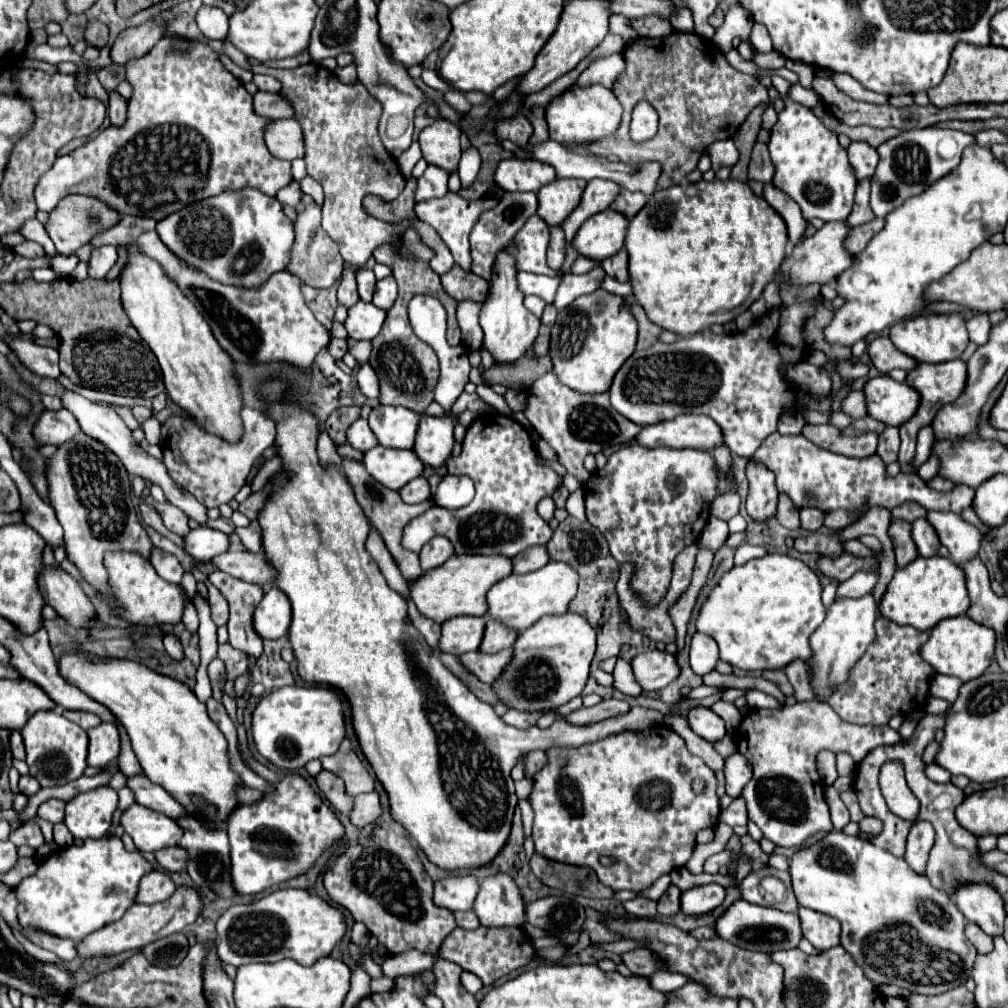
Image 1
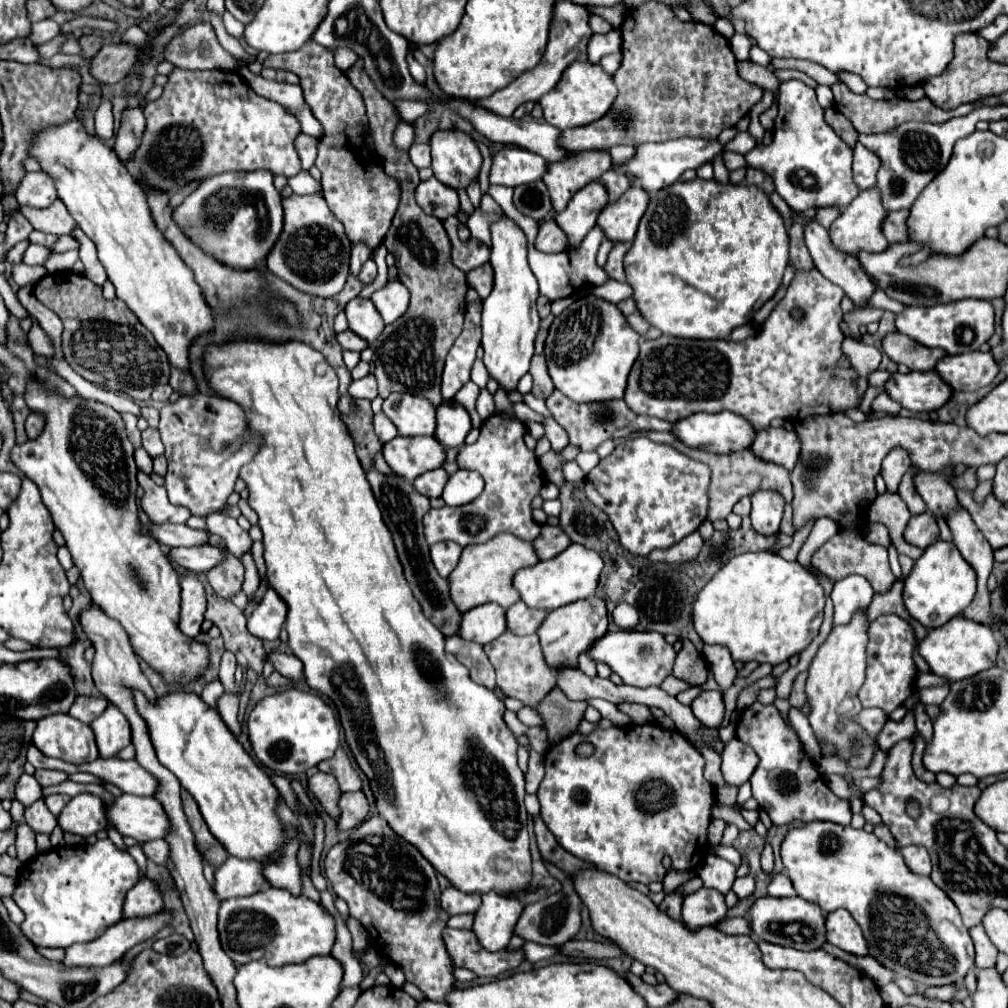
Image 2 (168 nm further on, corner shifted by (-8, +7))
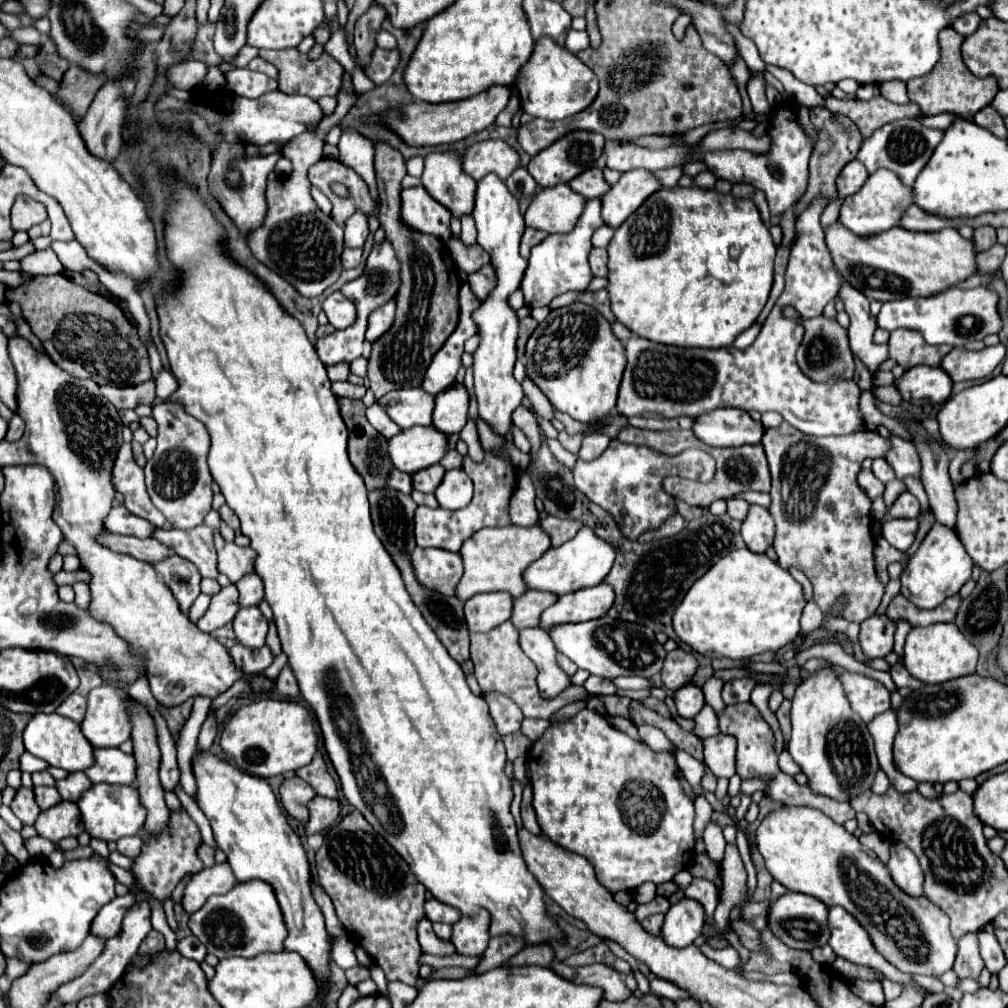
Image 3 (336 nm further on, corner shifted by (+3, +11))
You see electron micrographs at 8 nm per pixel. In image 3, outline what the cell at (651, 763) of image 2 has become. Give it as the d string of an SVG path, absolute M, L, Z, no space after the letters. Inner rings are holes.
M584 708L582 712L578 712L572 720L564 722L564 724L550 724L550 728L542 734L540 740L534 742L534 746L528 752L528 768L530 768L530 784L532 784L532 792L534 792L534 810L538 816L538 824L542 828L542 834L548 836L552 842L556 842L558 846L572 850L576 854L582 854L596 870L598 880L612 892L618 890L634 890L636 886L640 886L642 882L650 880L654 884L662 884L662 882L670 882L674 878L676 872L680 872L682 868L686 868L684 856L690 854L694 850L694 804L692 800L684 794L682 782L678 778L680 768L676 764L676 758L672 752L654 752L650 750L648 744L632 740L628 734L616 730L614 726L610 726L600 714L596 714L594 710Z

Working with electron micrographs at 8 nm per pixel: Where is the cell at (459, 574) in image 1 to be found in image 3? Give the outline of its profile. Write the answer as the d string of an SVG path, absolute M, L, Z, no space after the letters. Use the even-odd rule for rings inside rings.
M538 524L532 528L522 528L522 526L482 528L480 532L464 540L460 548L460 556L464 562L464 574L456 586L456 598L466 602L474 594L485 592L508 592L514 598L522 596L526 592L524 580L522 580L524 568L530 562L538 560L548 548L550 548L550 540Z

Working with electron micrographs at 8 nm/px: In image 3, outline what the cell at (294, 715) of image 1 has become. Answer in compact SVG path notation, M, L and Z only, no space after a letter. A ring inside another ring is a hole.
M266 698L242 706L228 720L222 732L220 746L242 772L270 778L284 772L294 772L312 760L318 750L316 722L310 710L298 702Z

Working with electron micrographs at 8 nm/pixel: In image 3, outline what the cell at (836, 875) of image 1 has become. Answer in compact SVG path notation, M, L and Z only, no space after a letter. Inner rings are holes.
M778 808L770 812L762 824L756 830L756 842L758 850L766 860L768 872L778 880L786 890L802 892L808 896L814 896L822 900L828 908L842 906L848 910L868 932L874 948L900 972L908 974L924 974L924 976L942 976L954 966L956 958L956 940L952 940L950 928L948 928L948 916L942 908L932 904L924 894L922 896L910 896L902 888L896 886L892 880L886 864L882 864L872 852L868 854L860 840L846 832L844 826L832 822L822 812L816 812L814 808Z

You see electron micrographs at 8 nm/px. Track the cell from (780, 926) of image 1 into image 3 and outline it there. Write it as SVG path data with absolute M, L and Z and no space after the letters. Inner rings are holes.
M786 892L770 902L768 908L768 928L770 932L782 940L786 946L796 950L812 950L816 946L824 946L828 942L828 906L820 900L800 894L800 892Z

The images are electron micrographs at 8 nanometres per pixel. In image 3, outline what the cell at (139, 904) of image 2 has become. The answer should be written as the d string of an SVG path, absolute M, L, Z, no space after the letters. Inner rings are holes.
M132 892L118 896L116 900L108 902L106 906L102 906L102 910L98 912L98 916L92 922L92 932L102 936L102 938L112 938L116 936L116 932L120 932L122 928L122 920L124 914L136 904L136 896Z

